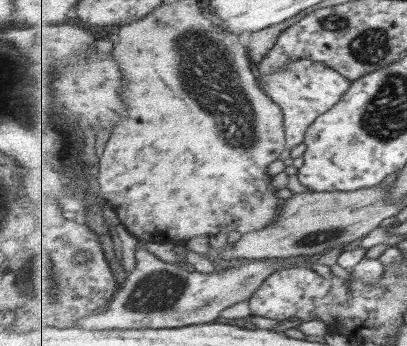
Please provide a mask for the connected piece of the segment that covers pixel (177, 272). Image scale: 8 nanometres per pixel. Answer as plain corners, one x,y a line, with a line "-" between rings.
138,239
135,249
138,267
127,273
125,284
114,296
111,306
103,313
77,320
75,326
89,330
160,329
215,323
215,318
219,318
225,308
249,300
259,286
281,266
281,263
273,263
271,258
264,258
243,266
230,266
225,271
188,272
161,260
147,249
143,240

